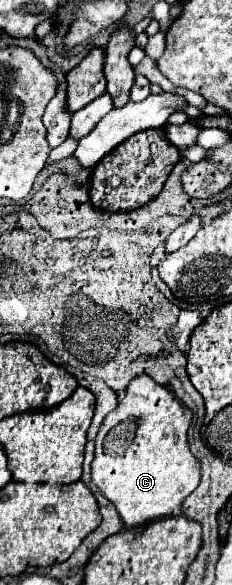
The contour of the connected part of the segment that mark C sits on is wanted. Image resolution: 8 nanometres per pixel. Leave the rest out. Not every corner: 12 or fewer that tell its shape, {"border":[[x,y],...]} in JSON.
{"border":[[147,374],[95,438],[91,480],[127,530],[201,478],[191,410]]}

